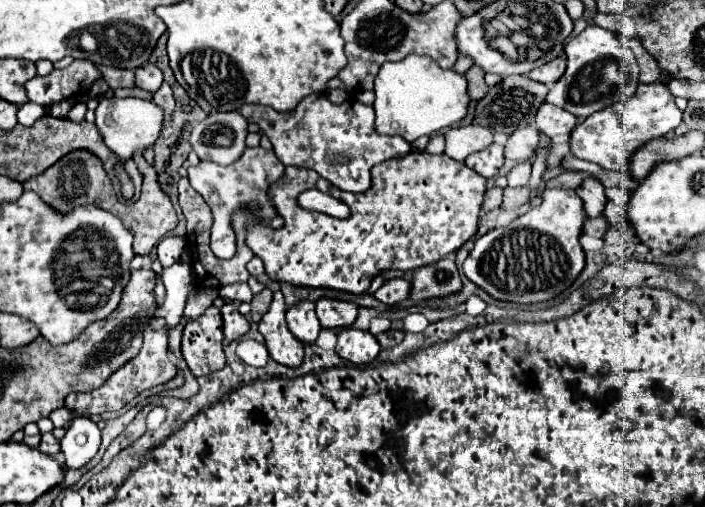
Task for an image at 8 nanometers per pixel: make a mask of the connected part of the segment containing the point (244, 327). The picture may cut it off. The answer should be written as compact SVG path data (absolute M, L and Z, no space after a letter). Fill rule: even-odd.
M225 302L221 306L221 316L223 316L223 332L225 332L225 340L239 340L247 330L249 330L249 322L247 318L237 310L237 306L233 306L231 302Z

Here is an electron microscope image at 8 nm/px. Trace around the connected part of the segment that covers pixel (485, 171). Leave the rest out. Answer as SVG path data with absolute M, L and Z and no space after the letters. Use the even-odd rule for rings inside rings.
M493 142L489 148L481 150L481 152L473 152L469 158L465 158L465 164L469 168L473 168L475 172L479 172L485 178L497 176L499 168L503 166L505 156L503 156L503 146Z

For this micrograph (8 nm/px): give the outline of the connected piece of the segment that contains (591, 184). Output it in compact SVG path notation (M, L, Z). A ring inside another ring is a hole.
M587 176L585 178L585 184L581 184L581 188L577 188L577 196L583 200L585 204L585 212L589 216L601 216L603 208L605 208L605 192L603 192L603 184L593 178L593 176Z

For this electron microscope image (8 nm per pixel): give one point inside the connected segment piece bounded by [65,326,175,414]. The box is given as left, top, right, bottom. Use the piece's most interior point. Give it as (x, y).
(151, 367)

